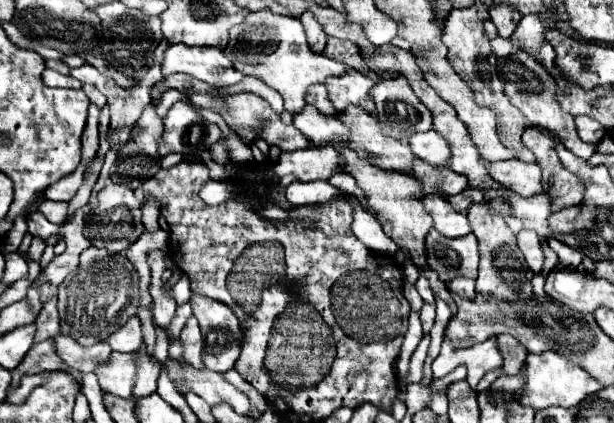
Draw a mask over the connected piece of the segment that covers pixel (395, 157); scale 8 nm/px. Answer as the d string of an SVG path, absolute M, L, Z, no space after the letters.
M350 106L346 114L340 116L342 122L350 128L350 136L344 140L360 156L366 156L372 164L384 170L398 170L410 174L410 162L416 160L408 144L402 144L394 138L382 134L378 118L364 112L362 108Z

